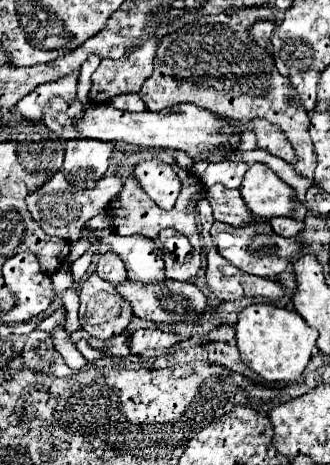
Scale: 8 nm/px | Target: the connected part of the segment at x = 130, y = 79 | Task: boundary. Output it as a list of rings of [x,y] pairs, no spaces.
[[[152,37],[124,53],[119,59],[103,59],[98,69],[92,75],[92,89],[90,89],[90,101],[92,103],[108,103],[110,97],[120,93],[138,93],[142,83],[148,79],[148,75],[154,71],[154,57],[156,47],[160,43],[160,37]]]

